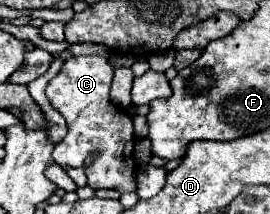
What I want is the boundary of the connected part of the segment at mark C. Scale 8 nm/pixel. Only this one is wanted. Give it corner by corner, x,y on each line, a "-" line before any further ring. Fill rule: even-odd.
71,57
63,63
61,71
47,85
47,99
65,117
67,135
55,145
53,159
59,165
83,167
87,175
87,185
91,189
119,189
135,191
135,161
133,161
133,119
119,111
119,107
109,97
109,87
113,79
113,67
105,57
-
97,155
97,159
87,165
85,159

